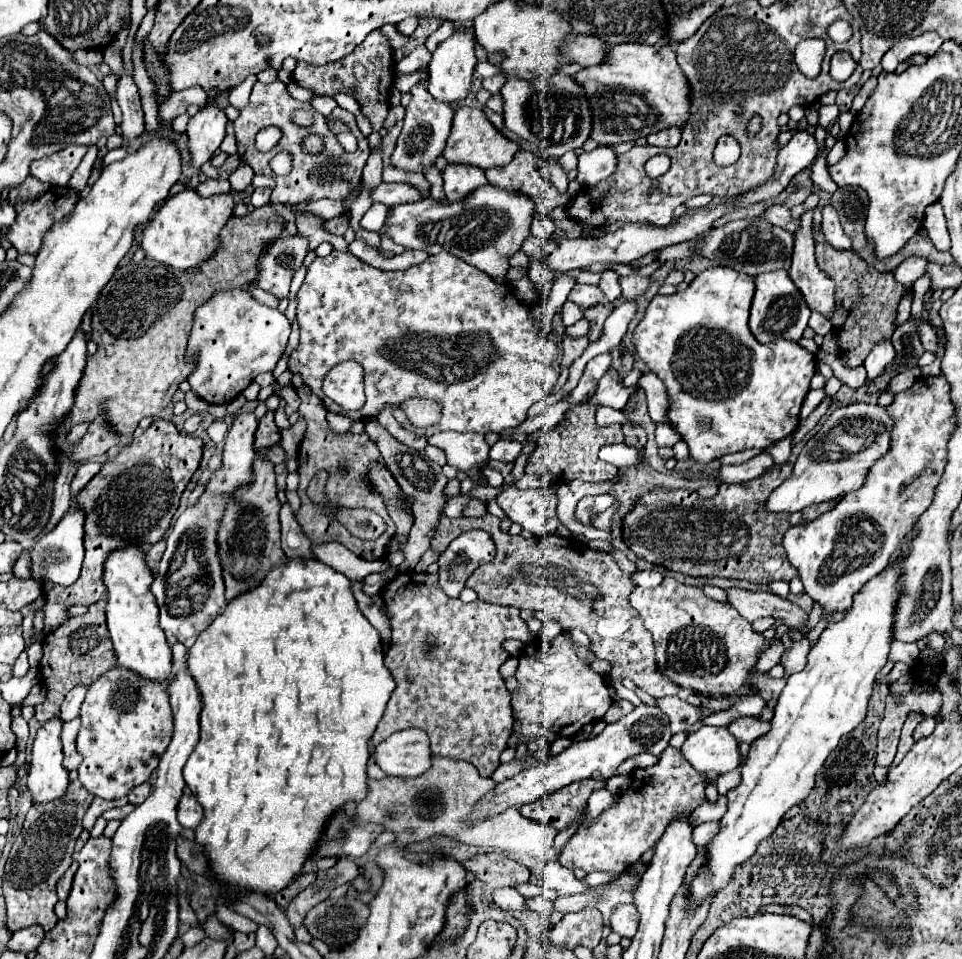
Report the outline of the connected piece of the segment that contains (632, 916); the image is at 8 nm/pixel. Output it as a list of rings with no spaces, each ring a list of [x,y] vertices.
[[[618,904],[612,910],[610,926],[620,936],[632,938],[636,934],[636,930],[638,930],[638,912],[634,910],[634,904]]]

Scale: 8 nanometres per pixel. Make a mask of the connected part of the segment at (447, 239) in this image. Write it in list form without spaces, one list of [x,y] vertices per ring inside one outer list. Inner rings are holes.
[[[488,184],[482,190],[476,190],[466,202],[438,202],[434,198],[426,198],[394,206],[384,222],[384,234],[408,250],[426,250],[428,254],[446,250],[472,266],[486,270],[486,274],[498,278],[498,282],[504,282],[508,256],[518,252],[530,234],[532,212],[532,198],[510,190],[498,190]]]

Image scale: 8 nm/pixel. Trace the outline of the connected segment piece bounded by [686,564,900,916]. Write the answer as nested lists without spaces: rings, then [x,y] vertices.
[[[888,566],[882,574],[874,576],[856,596],[850,612],[842,622],[836,622],[834,626],[828,626],[816,646],[808,654],[808,664],[802,672],[792,674],[786,680],[786,686],[778,698],[778,704],[774,708],[774,718],[770,720],[770,732],[756,738],[750,744],[750,752],[746,758],[746,764],[742,766],[742,780],[738,786],[728,790],[728,810],[720,818],[720,830],[718,834],[708,842],[706,846],[706,862],[700,866],[692,882],[688,884],[688,906],[686,916],[694,914],[696,908],[712,894],[718,894],[732,878],[734,870],[744,864],[760,846],[762,840],[770,838],[774,830],[778,828],[782,816],[796,804],[804,802],[808,798],[810,790],[814,788],[816,774],[826,762],[828,754],[838,746],[840,738],[848,732],[852,732],[866,716],[866,706],[870,700],[870,692],[876,680],[876,674],[882,670],[888,658],[890,642],[892,642],[892,614],[894,604],[898,598],[896,580],[900,572],[896,566]]]

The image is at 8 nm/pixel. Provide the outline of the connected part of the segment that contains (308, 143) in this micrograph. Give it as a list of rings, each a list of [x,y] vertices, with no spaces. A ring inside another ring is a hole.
[[[306,136],[302,142],[302,148],[308,154],[320,154],[324,150],[324,140],[320,136]]]

